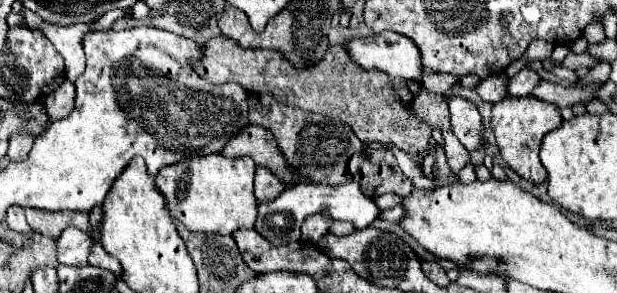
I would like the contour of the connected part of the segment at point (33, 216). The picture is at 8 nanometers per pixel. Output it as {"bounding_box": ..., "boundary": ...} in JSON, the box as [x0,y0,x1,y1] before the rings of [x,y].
{"bounding_box":[26,208,88,236],"boundary":[[[26,208],[26,220],[32,230],[38,230],[46,236],[60,236],[68,226],[88,230],[88,214],[84,212],[40,212],[38,208]]]}

